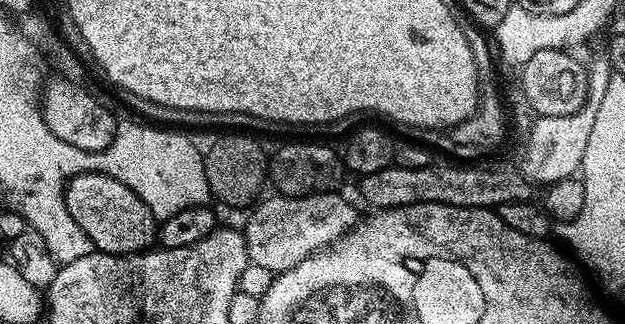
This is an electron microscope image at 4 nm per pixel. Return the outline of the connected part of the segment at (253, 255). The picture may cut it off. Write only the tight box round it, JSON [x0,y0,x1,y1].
[242,192,358,275]

